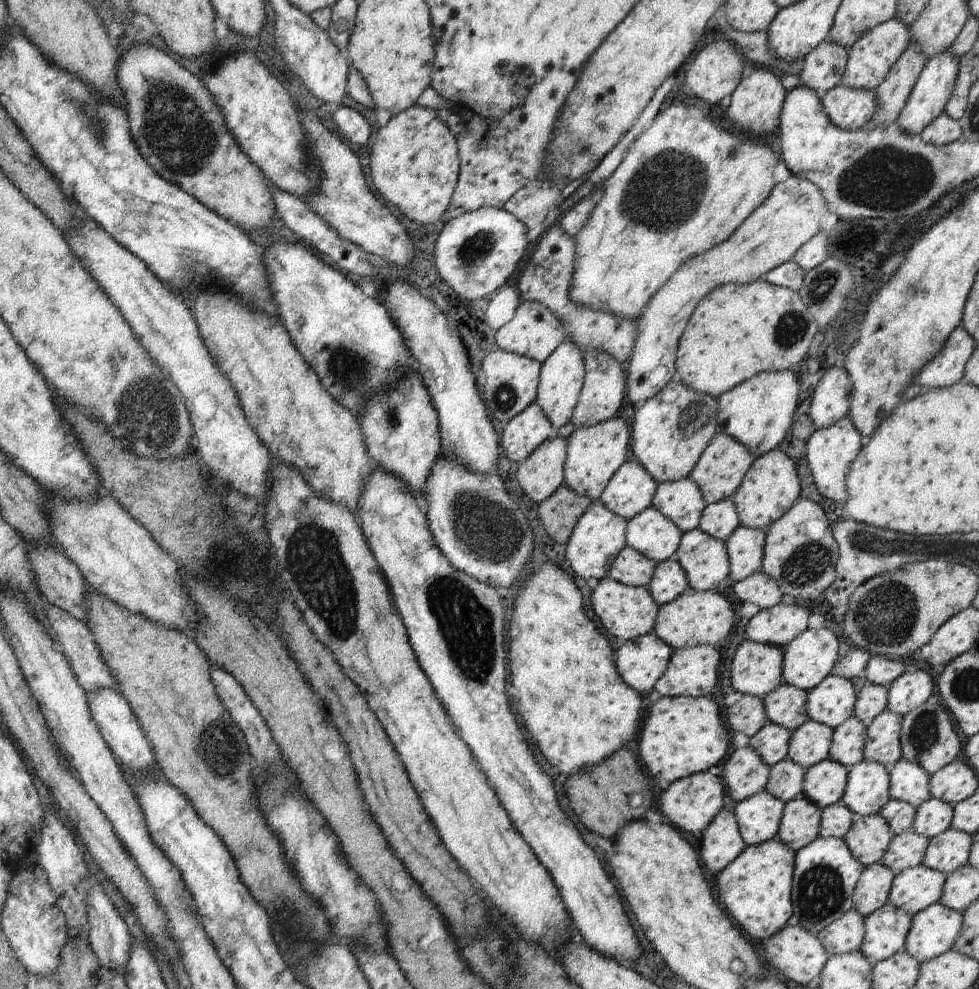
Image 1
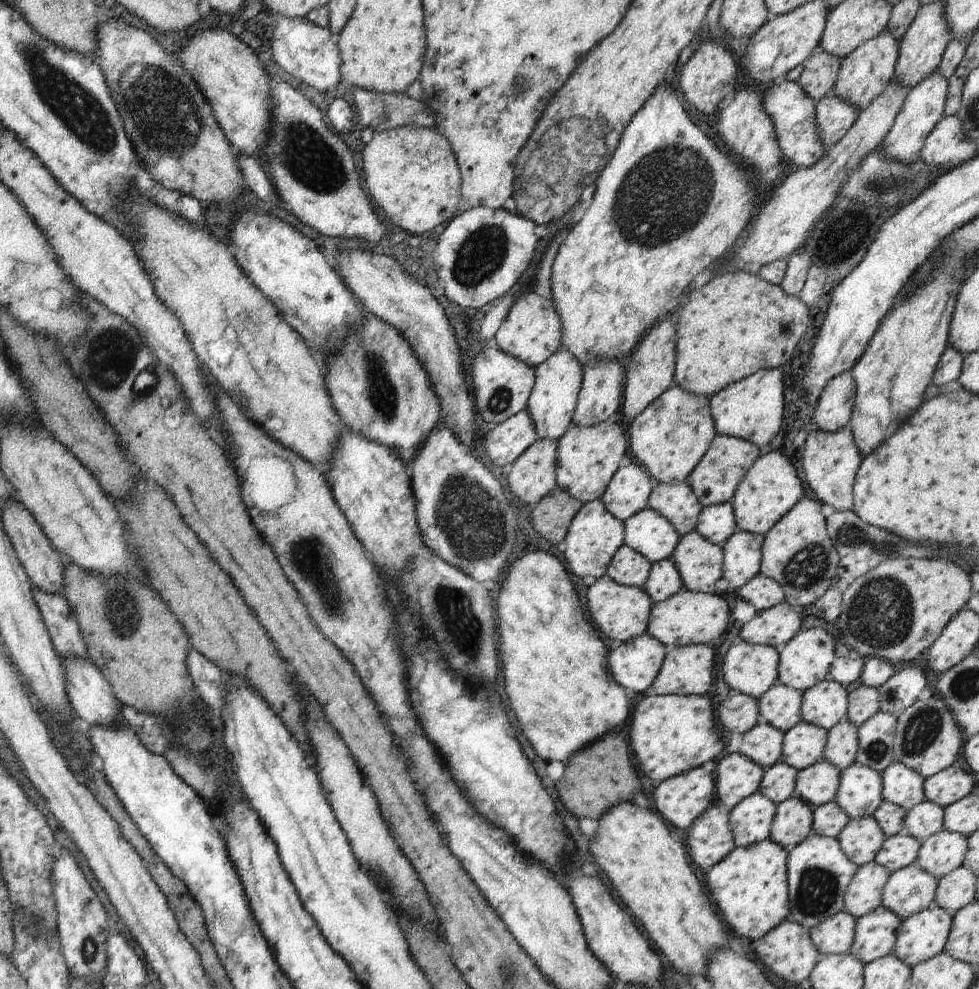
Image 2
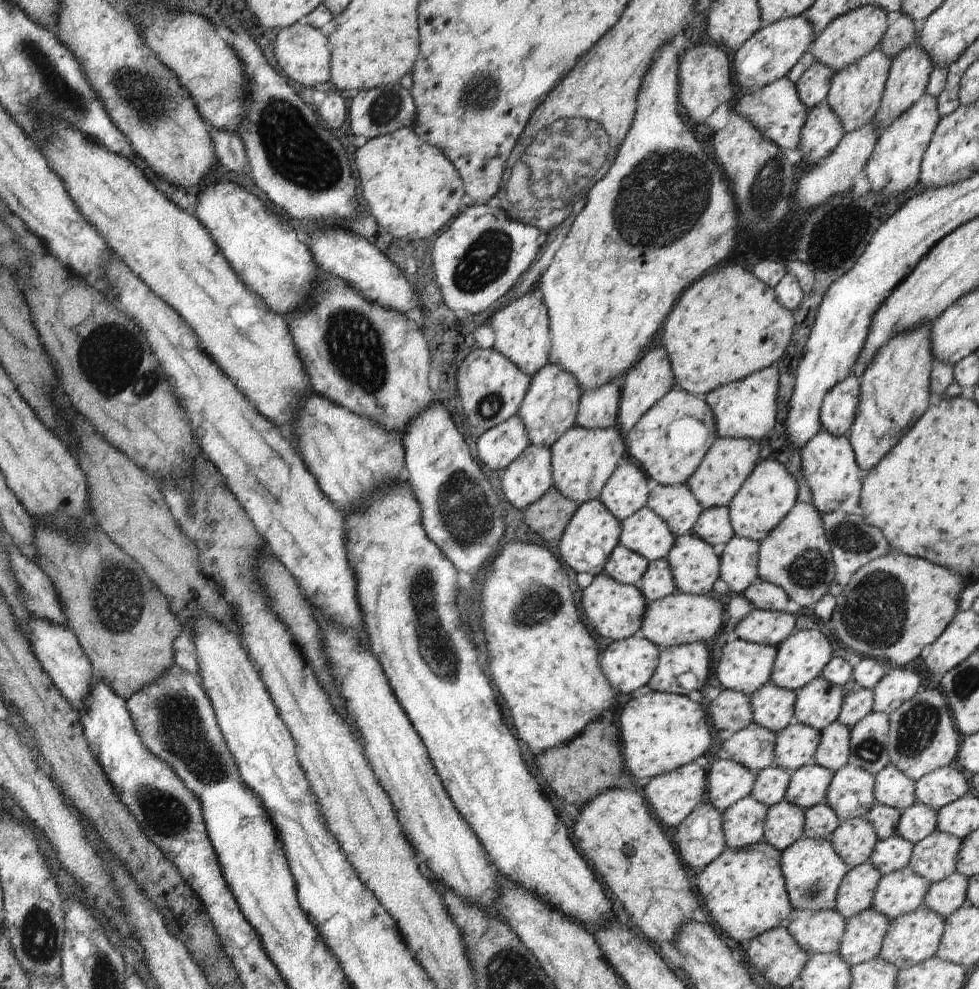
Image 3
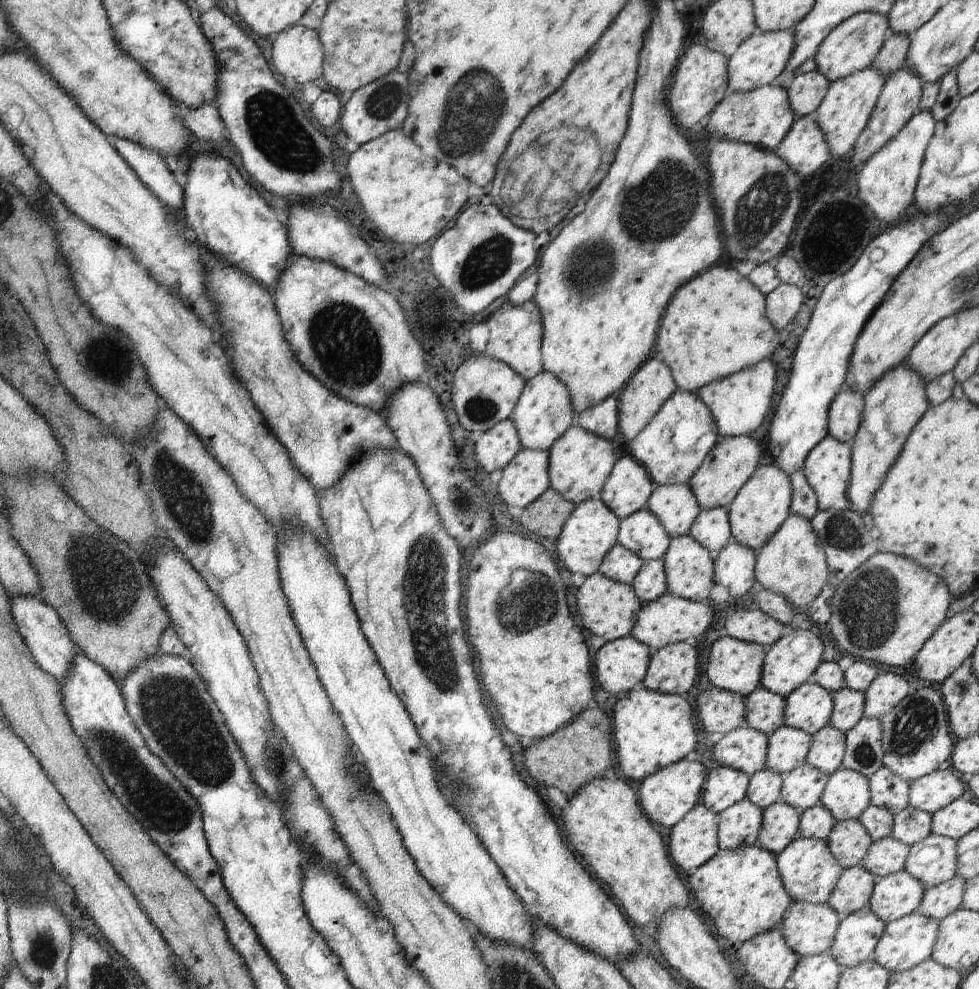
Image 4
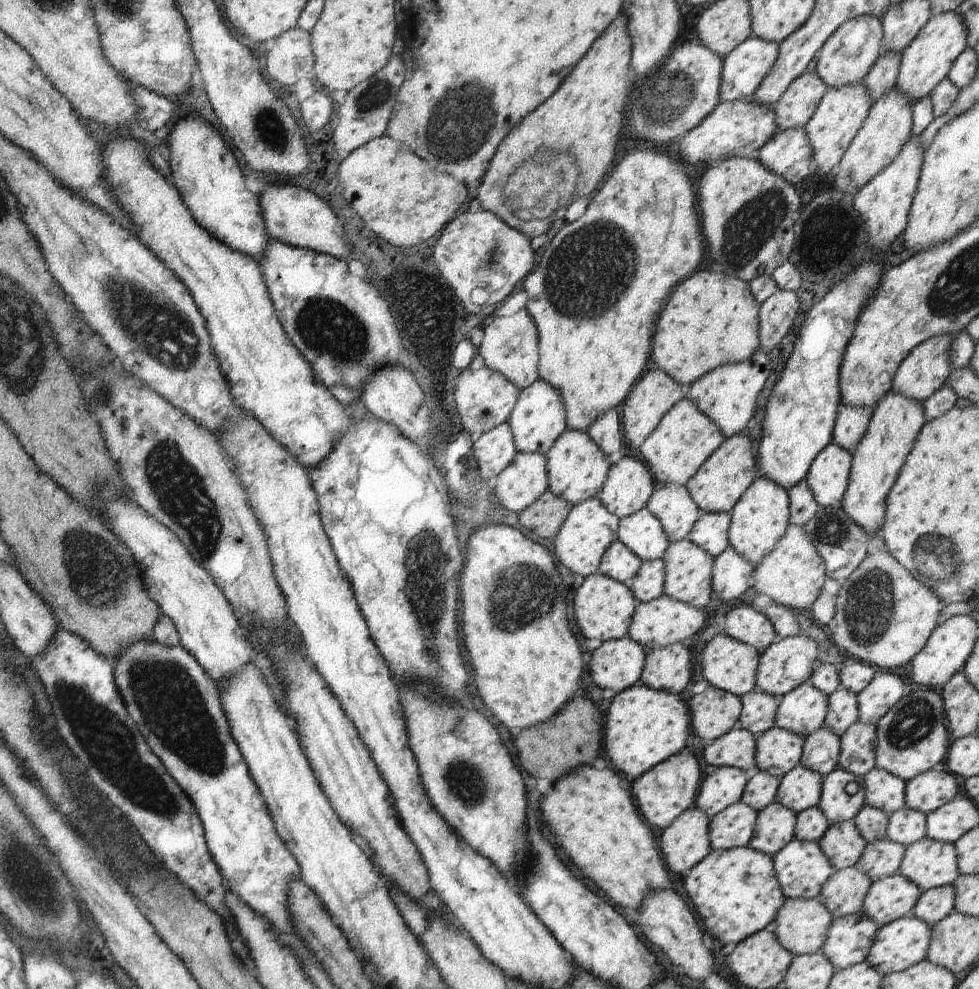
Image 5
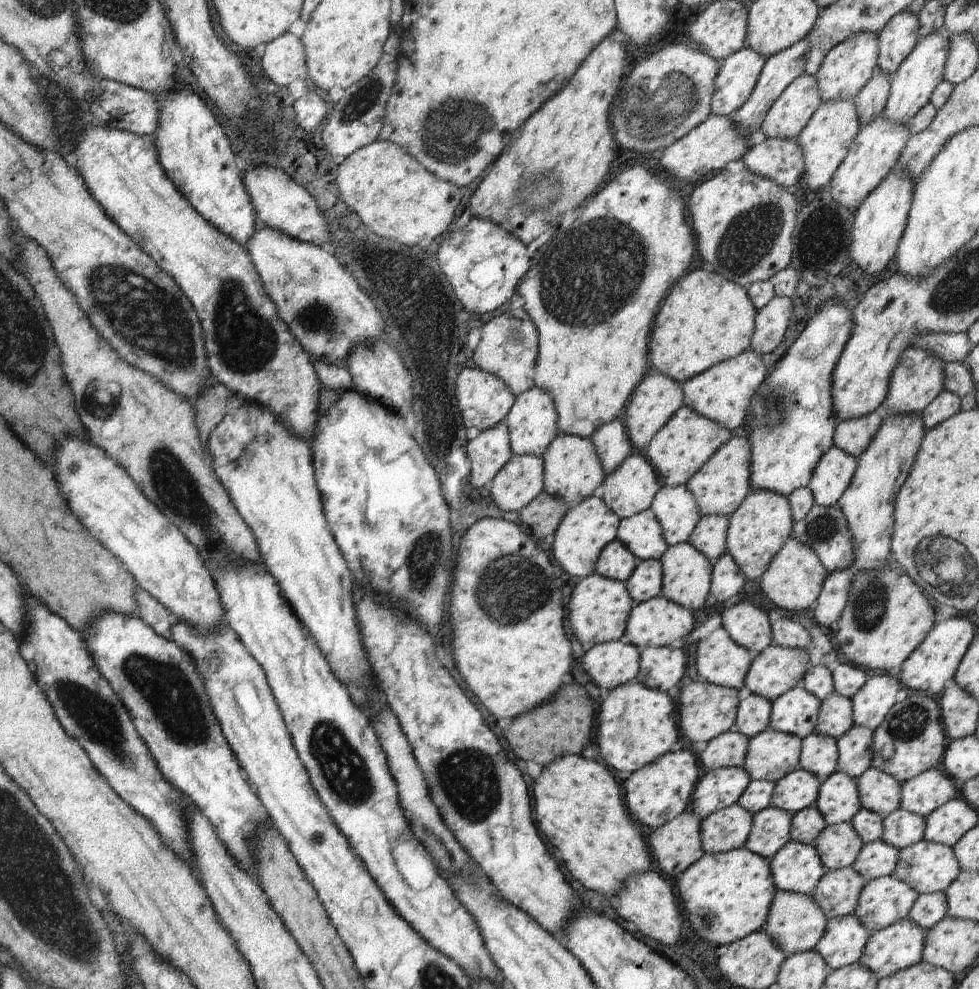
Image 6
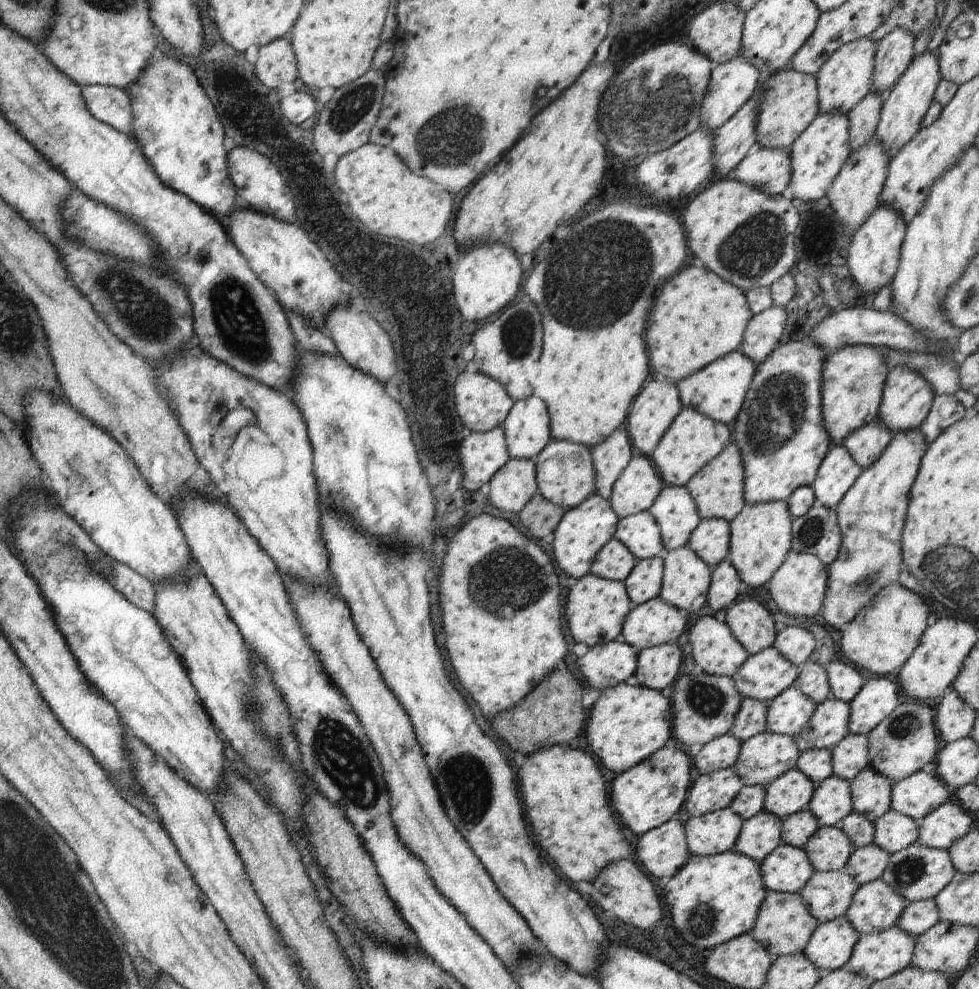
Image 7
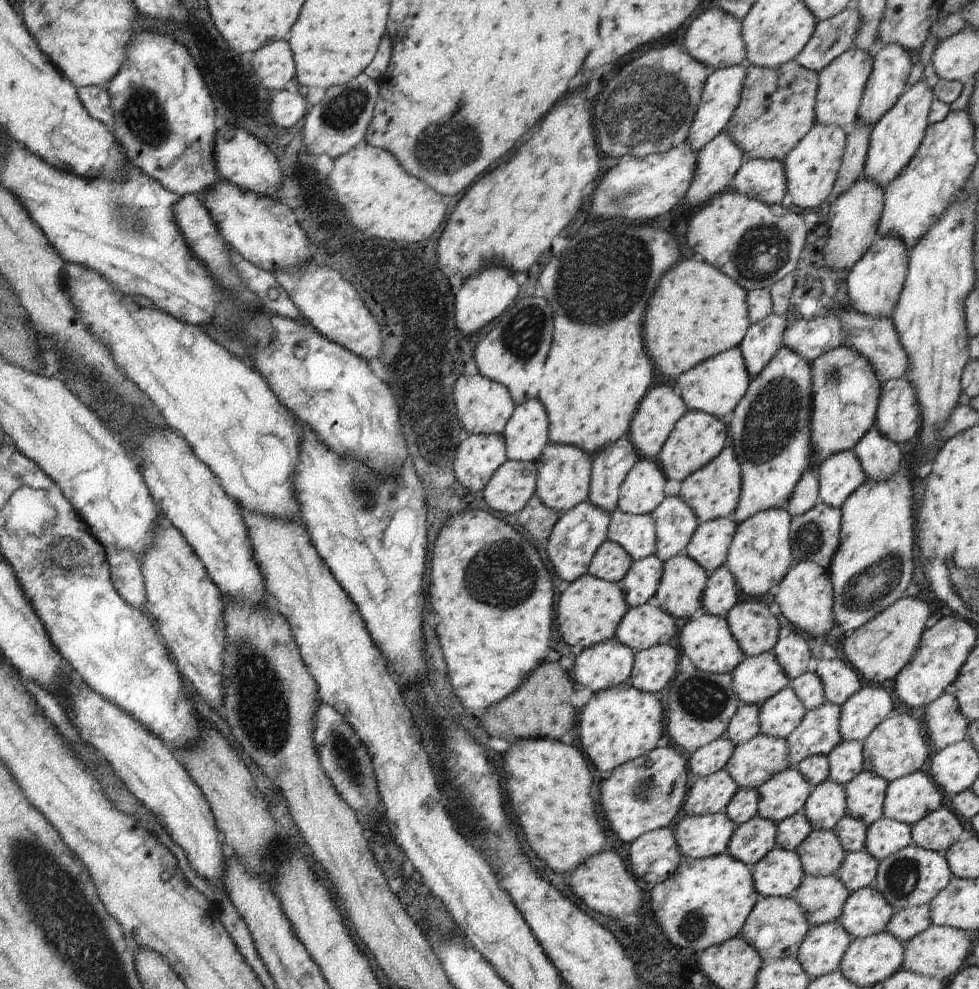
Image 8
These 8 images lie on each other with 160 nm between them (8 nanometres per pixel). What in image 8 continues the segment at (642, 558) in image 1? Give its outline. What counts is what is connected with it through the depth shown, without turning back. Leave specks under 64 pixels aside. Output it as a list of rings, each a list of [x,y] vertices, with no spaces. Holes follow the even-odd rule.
[[[604,541],[594,553],[588,574],[619,583],[631,570],[633,558],[616,542]]]

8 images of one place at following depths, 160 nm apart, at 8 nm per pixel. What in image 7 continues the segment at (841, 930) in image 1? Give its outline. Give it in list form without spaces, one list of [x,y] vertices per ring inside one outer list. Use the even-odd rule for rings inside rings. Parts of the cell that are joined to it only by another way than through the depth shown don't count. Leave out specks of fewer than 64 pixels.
[[[768,891],[750,933],[752,938],[762,943],[762,946],[765,946],[770,954],[779,957],[802,953],[819,923],[810,914],[800,893],[790,894]]]

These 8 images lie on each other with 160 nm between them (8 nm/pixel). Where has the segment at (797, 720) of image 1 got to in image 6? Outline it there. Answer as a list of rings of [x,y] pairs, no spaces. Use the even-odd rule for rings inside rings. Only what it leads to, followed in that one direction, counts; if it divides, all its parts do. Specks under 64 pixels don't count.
[[[754,693],[739,700],[735,722],[738,732],[751,739],[770,730],[771,703],[767,698]]]

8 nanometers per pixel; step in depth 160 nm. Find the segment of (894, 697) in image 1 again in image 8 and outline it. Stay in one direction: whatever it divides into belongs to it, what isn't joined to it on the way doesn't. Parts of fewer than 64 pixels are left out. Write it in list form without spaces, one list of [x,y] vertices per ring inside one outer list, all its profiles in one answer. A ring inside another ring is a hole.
[[[876,686],[861,688],[840,706],[839,731],[842,741],[860,741],[890,716],[890,694]]]

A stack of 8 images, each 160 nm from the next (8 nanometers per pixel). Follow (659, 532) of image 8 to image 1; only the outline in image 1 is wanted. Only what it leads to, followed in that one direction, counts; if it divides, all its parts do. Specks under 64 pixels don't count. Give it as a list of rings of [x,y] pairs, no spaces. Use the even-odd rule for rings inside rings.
[[[690,478],[657,483],[651,506],[666,515],[683,532],[698,529],[707,502]]]

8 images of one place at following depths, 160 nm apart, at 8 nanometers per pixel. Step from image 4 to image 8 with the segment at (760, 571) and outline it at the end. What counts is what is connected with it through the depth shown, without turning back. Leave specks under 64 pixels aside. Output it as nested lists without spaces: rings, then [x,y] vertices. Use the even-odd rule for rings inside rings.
[[[802,560],[799,563],[793,563],[784,578],[776,586],[774,595],[779,611],[792,626],[808,632],[813,637],[825,638],[828,632],[832,630],[832,624],[835,622],[833,586],[829,572],[815,562]]]

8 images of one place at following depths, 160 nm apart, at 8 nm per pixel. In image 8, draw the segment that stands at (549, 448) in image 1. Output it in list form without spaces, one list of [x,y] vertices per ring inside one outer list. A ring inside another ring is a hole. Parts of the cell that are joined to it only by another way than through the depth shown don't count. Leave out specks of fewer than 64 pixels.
[[[508,459],[483,488],[484,500],[492,510],[517,513],[535,496],[537,474],[535,463]]]

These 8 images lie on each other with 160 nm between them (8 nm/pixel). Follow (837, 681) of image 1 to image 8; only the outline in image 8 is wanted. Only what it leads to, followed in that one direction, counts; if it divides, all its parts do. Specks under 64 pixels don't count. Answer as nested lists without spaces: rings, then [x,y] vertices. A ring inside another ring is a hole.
[[[788,686],[760,705],[760,732],[772,738],[788,738],[798,728],[806,713],[803,702]]]

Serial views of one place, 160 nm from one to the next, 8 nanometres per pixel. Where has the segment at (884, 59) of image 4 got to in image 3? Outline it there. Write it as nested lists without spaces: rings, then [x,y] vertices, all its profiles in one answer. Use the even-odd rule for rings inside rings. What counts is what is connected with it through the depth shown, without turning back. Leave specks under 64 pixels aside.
[[[904,13],[898,16],[886,29],[881,38],[878,48],[888,57],[893,59],[900,52],[916,42],[918,35],[918,25],[908,15]]]

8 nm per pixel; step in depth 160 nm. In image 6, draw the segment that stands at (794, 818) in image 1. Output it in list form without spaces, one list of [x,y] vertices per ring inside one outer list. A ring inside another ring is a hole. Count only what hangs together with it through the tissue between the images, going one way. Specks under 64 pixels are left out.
[[[772,806],[753,814],[752,828],[744,847],[770,860],[791,841],[792,817],[791,813]]]

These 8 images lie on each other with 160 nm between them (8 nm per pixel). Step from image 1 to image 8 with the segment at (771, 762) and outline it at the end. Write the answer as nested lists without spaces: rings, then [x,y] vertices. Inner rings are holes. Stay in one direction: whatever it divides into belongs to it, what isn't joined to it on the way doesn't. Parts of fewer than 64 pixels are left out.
[[[725,736],[688,753],[688,769],[703,777],[724,769],[735,749],[735,744]]]

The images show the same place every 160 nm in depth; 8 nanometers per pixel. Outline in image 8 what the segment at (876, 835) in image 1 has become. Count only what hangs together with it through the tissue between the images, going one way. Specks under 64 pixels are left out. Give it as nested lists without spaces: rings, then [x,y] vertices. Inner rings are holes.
[[[812,830],[794,852],[801,858],[805,874],[813,877],[834,875],[846,854],[845,848],[833,830]]]

